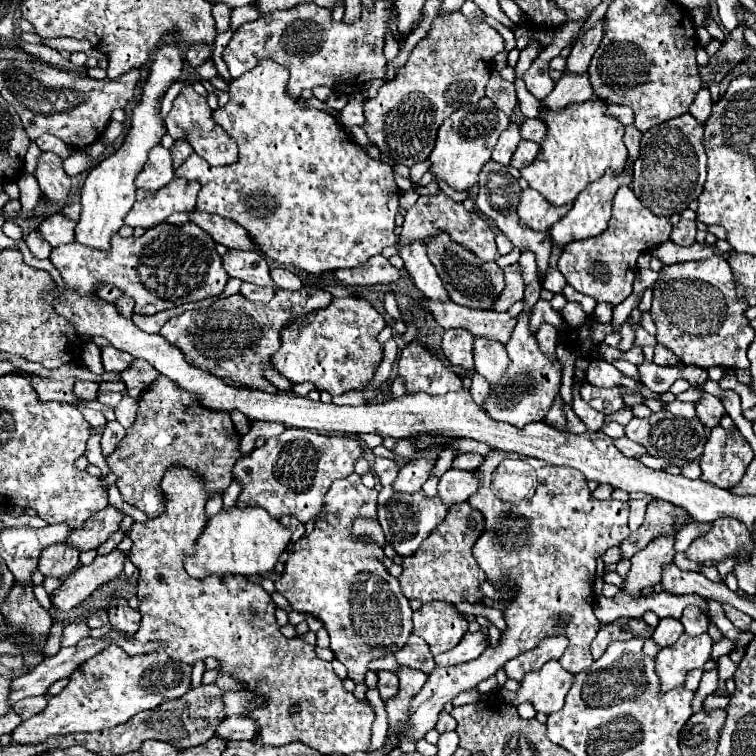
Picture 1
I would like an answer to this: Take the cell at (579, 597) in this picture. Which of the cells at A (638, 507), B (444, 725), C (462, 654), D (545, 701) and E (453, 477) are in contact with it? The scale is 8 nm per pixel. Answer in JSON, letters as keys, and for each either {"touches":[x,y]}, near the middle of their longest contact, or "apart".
{"A":{"touches":[628,516]},"B":{"touches":[438,718]},"C":{"touches":[463,662]},"D":{"touches":[565,668]},"E":{"touches":[478,484]}}

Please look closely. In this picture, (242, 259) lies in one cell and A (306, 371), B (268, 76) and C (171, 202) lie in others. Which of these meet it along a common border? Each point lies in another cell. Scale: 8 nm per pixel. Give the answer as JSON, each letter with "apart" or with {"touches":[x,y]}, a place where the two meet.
{"A":"apart","B":{"touches":[262,253]},"C":"apart"}

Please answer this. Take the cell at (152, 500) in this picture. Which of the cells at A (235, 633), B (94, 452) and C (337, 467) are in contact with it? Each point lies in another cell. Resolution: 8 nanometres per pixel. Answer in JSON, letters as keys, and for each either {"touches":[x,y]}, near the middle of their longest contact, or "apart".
{"A":{"touches":[161,487]},"B":{"touches":[107,464]},"C":{"touches":[232,468]}}

